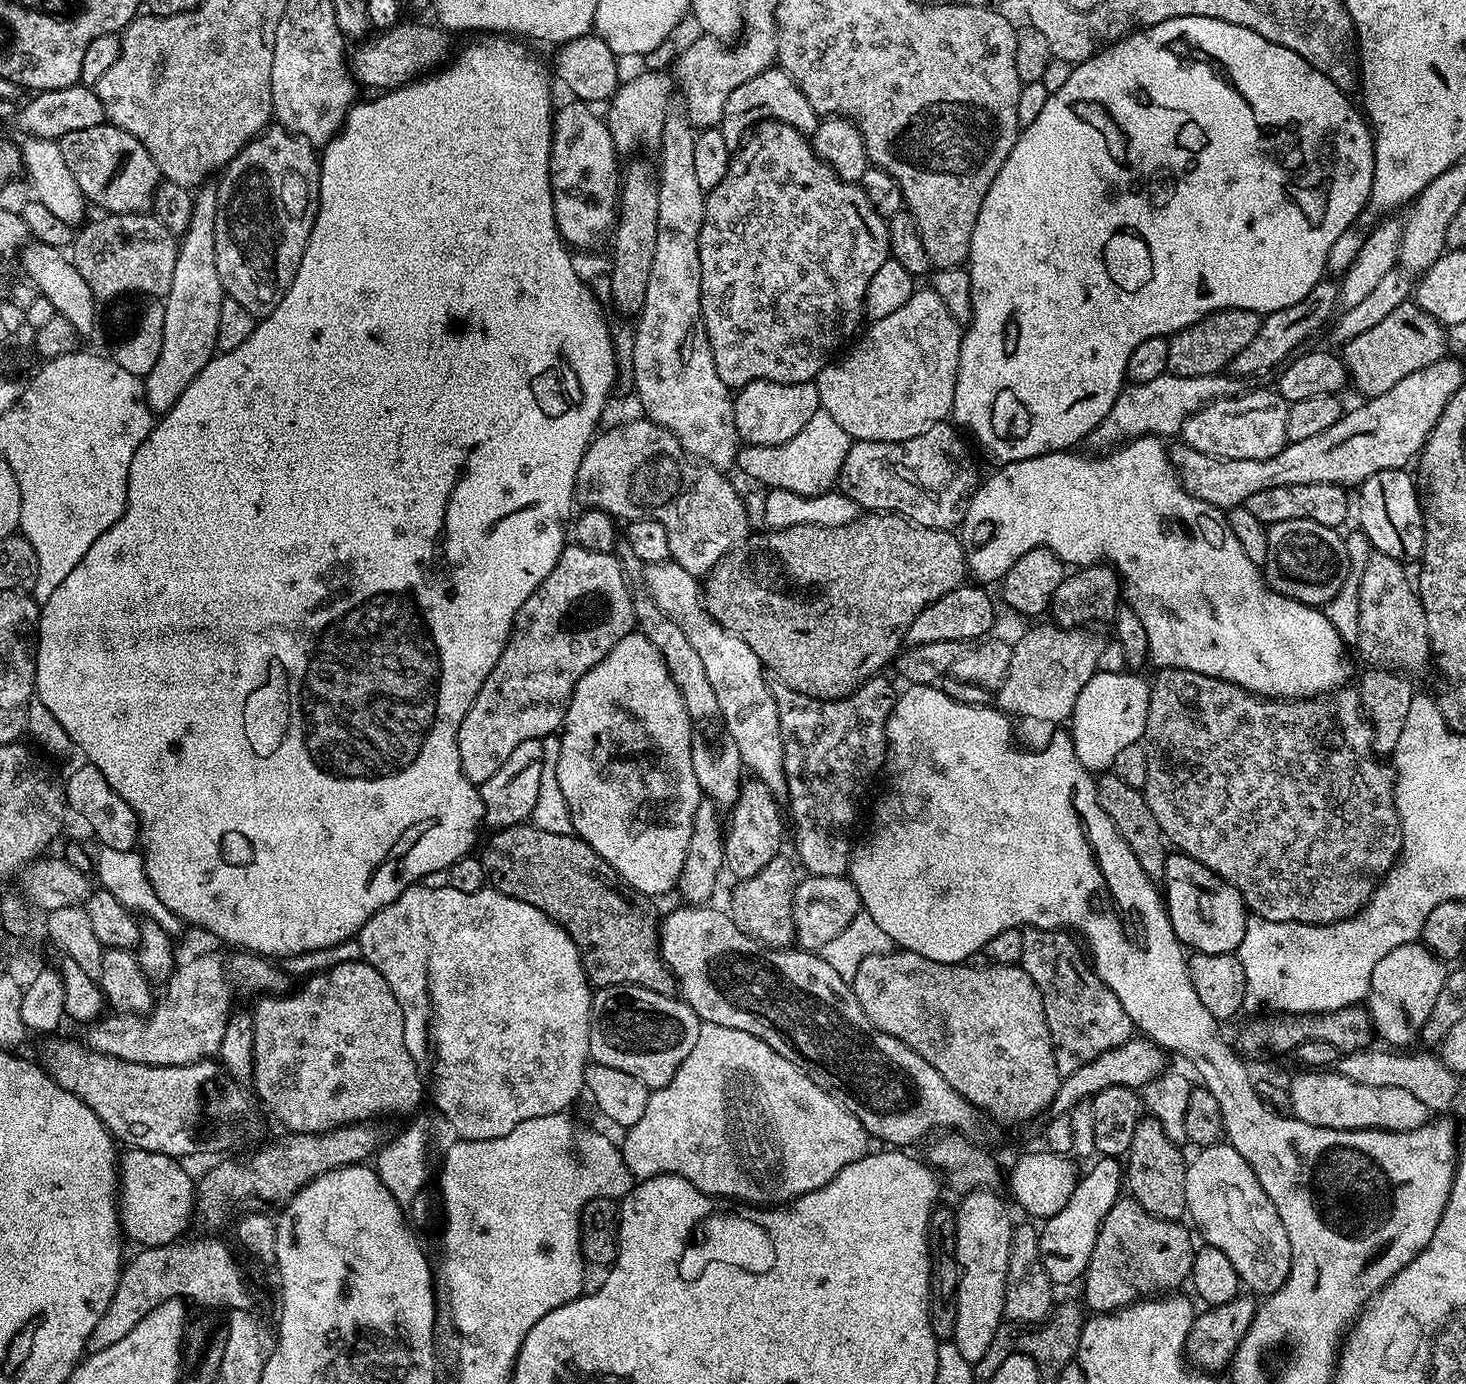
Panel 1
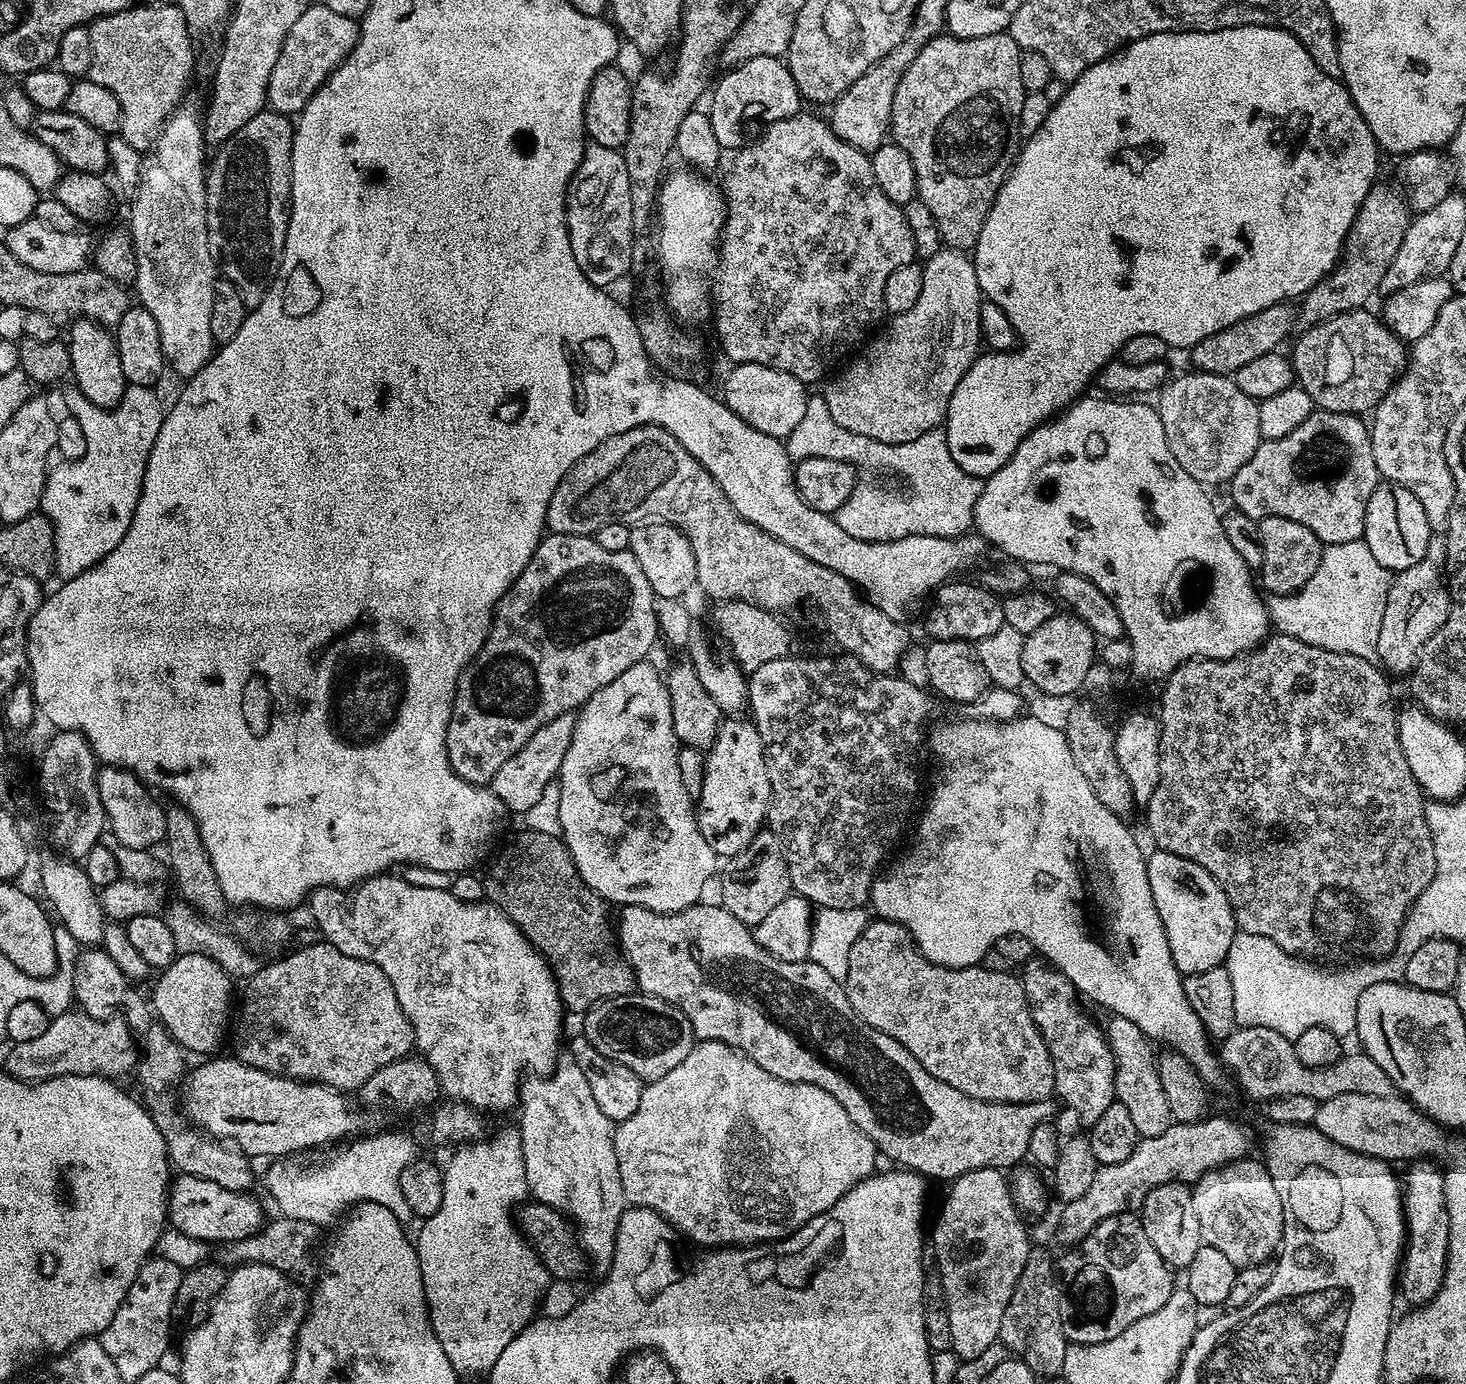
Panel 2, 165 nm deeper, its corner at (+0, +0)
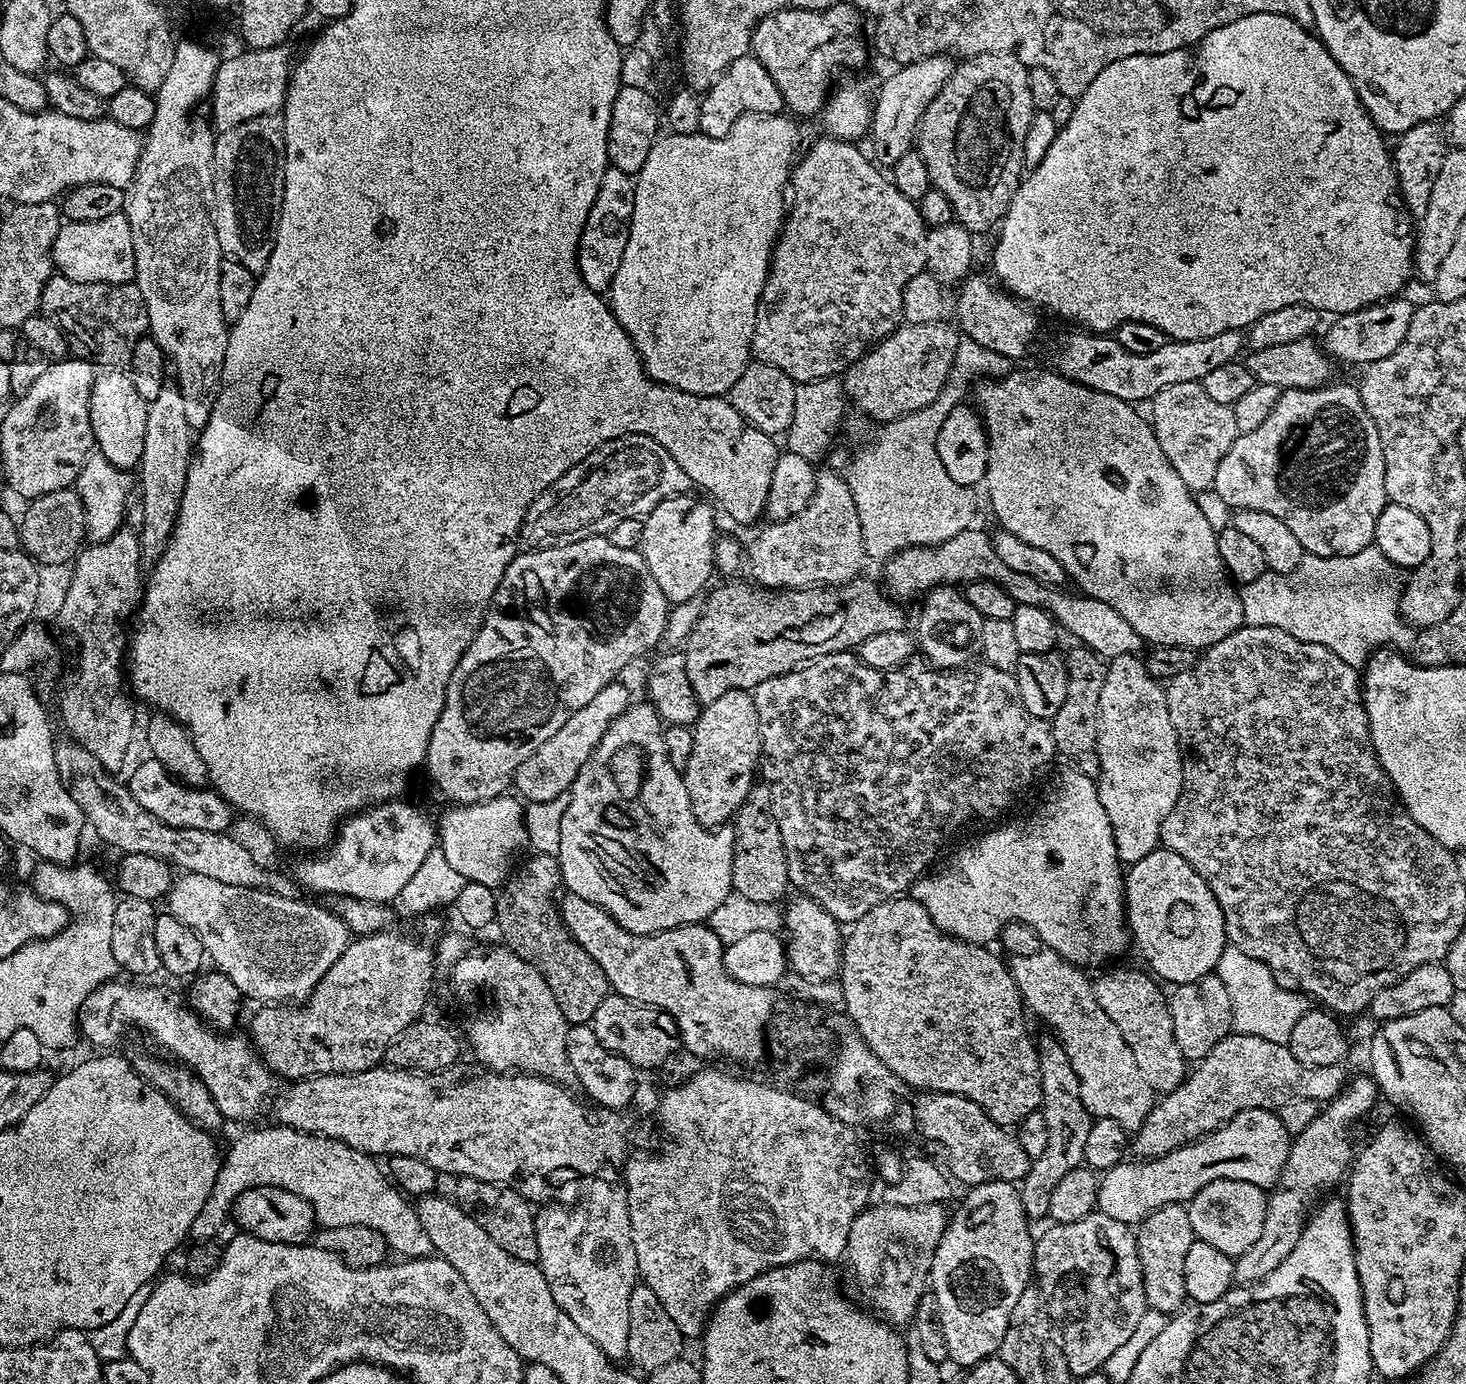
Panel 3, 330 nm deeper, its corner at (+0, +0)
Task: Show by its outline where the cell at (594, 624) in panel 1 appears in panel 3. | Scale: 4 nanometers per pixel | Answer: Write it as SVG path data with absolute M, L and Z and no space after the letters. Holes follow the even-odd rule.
M607 535L591 536L582 538L578 542L570 542L566 546L554 546L553 548L537 548L535 550L524 550L509 562L504 571L504 577L500 579L500 585L492 596L492 603L488 605L480 621L480 629L476 636L468 643L468 648L462 654L462 658L456 663L456 669L452 672L450 682L446 686L442 714L438 714L438 722L430 734L428 743L428 754L426 757L426 769L428 776L436 783L436 788L452 800L453 805L463 806L466 804L483 804L486 800L493 800L495 796L505 795L507 786L515 777L518 766L542 746L557 730L582 706L586 706L602 690L602 686L613 683L616 676L631 660L644 656L656 643L664 640L664 628L668 624L668 613L670 605L668 599L658 590L658 582L654 582L654 574L646 566L637 550L622 550L614 546Z

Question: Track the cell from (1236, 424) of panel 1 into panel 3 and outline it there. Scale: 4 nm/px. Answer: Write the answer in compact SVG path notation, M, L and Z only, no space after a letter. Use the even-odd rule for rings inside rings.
M1177 382L1152 397L1150 407L1150 423L1158 438L1158 446L1162 446L1162 454L1166 454L1178 478L1186 482L1189 492L1193 494L1209 491L1214 474L1218 474L1218 462L1222 462L1226 450L1230 450L1238 435L1232 406L1214 402L1201 382Z

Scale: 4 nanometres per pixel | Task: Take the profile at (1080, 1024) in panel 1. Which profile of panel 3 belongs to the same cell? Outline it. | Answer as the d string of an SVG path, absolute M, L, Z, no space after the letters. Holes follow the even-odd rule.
M1047 1035L1041 1040L1039 1037L1036 1053L1040 1063L1044 1095L1042 1111L1046 1118L1046 1126L1050 1130L1050 1138L1046 1142L1046 1150L1042 1150L1042 1154L1038 1154L1038 1158L1029 1163L1028 1172L1018 1184L1024 1213L1032 1222L1048 1216L1050 1194L1054 1194L1054 1186L1058 1186L1058 1182L1071 1168L1079 1168L1084 1164L1086 1137L1090 1135L1090 1126L1094 1119L1082 1102L1078 1074L1074 1074L1074 1066L1070 1066L1066 1058L1066 1050L1055 1035Z

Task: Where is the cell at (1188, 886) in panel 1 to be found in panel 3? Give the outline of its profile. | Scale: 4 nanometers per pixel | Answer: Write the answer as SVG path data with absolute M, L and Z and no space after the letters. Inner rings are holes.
M1163 846L1156 847L1150 854L1146 854L1146 858L1142 858L1127 869L1126 923L1135 947L1136 944L1140 947L1140 952L1149 965L1144 964L1161 981L1169 980L1169 985L1172 986L1213 975L1218 958L1222 958L1222 950L1226 946L1224 915L1210 886L1206 886L1198 870L1194 870L1194 866L1190 866L1190 862L1182 858L1182 854L1174 854Z

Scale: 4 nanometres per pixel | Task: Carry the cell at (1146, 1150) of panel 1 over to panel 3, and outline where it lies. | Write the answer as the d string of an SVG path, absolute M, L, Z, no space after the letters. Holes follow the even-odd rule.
M1167 1204L1154 1210L1138 1225L1135 1234L1149 1308L1165 1314L1179 1313L1188 1300L1186 1254L1194 1239L1187 1207L1184 1204Z

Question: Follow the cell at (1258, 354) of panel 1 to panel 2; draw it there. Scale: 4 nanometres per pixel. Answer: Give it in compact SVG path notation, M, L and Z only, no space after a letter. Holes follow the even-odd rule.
M1377 182L1366 194L1358 214L1344 239L1344 251L1340 263L1316 285L1305 292L1298 304L1298 320L1301 325L1311 326L1333 320L1338 314L1346 314L1355 308L1365 307L1372 295L1377 295L1382 286L1382 278L1406 238L1410 223L1410 209L1405 193L1395 183Z

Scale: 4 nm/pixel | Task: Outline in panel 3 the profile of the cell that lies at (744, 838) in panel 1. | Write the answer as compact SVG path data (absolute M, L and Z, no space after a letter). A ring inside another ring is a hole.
M730 690L722 694L722 698L714 698L714 702L703 705L692 728L692 737L694 750L690 750L690 762L682 773L686 794L697 822L715 830L735 817L752 788L752 775L755 772L757 775L762 760L758 710L754 710L751 691Z

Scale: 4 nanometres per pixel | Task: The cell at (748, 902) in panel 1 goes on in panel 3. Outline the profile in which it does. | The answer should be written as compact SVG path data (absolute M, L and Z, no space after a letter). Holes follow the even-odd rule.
M753 783L735 814L734 831L736 841L732 844L732 891L753 902L775 904L783 901L784 891L790 888L788 867L782 834L778 834L778 822L774 822L772 813L772 789L767 783Z

